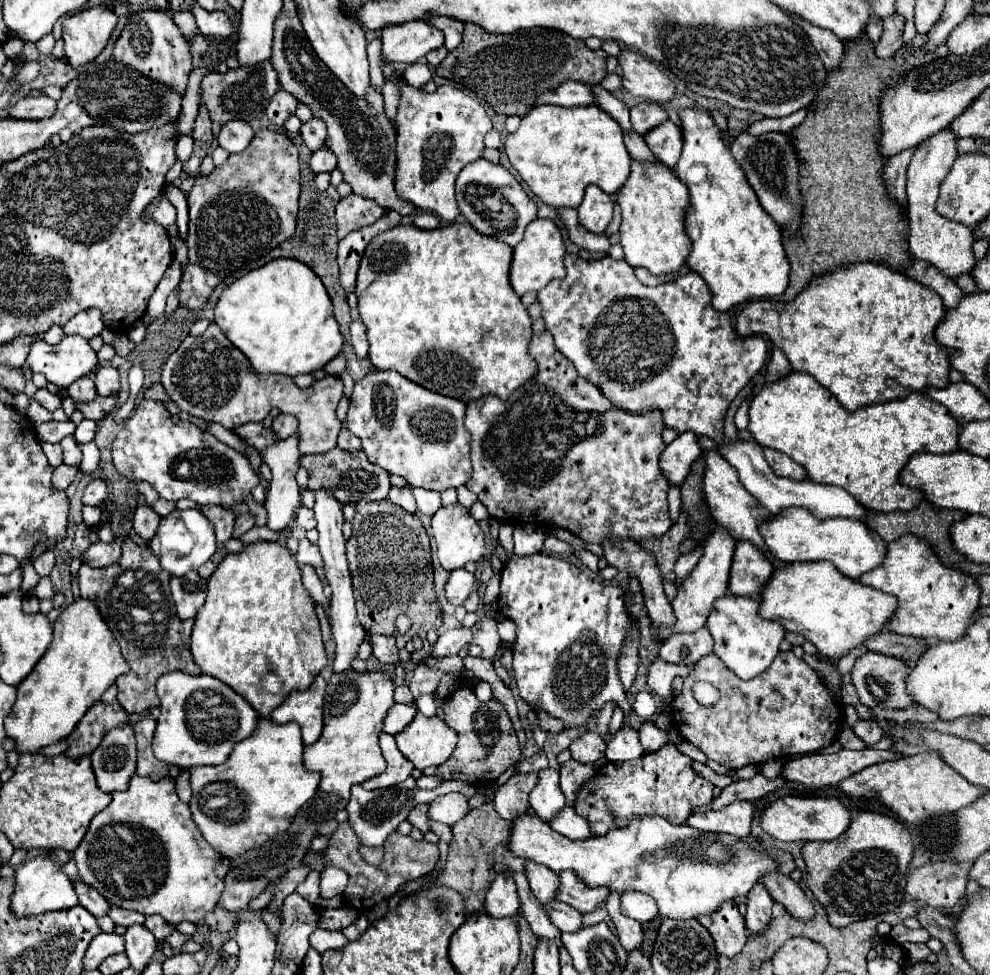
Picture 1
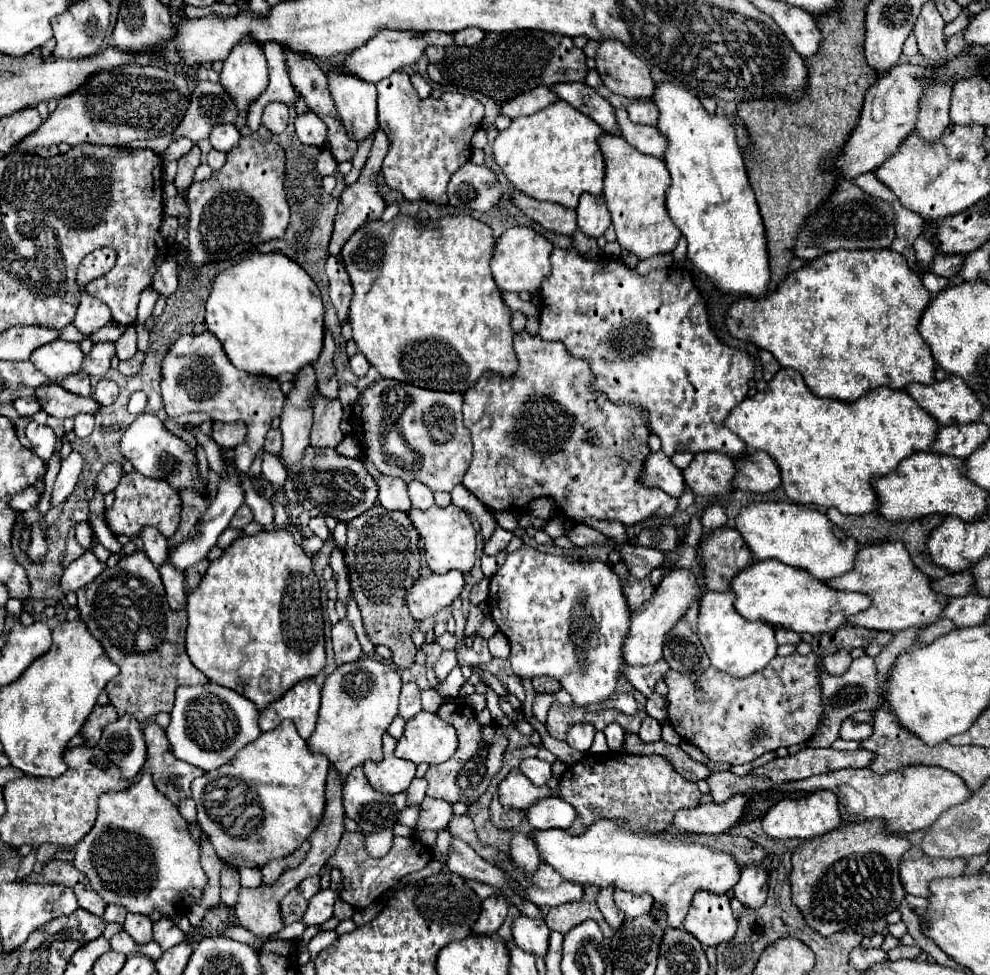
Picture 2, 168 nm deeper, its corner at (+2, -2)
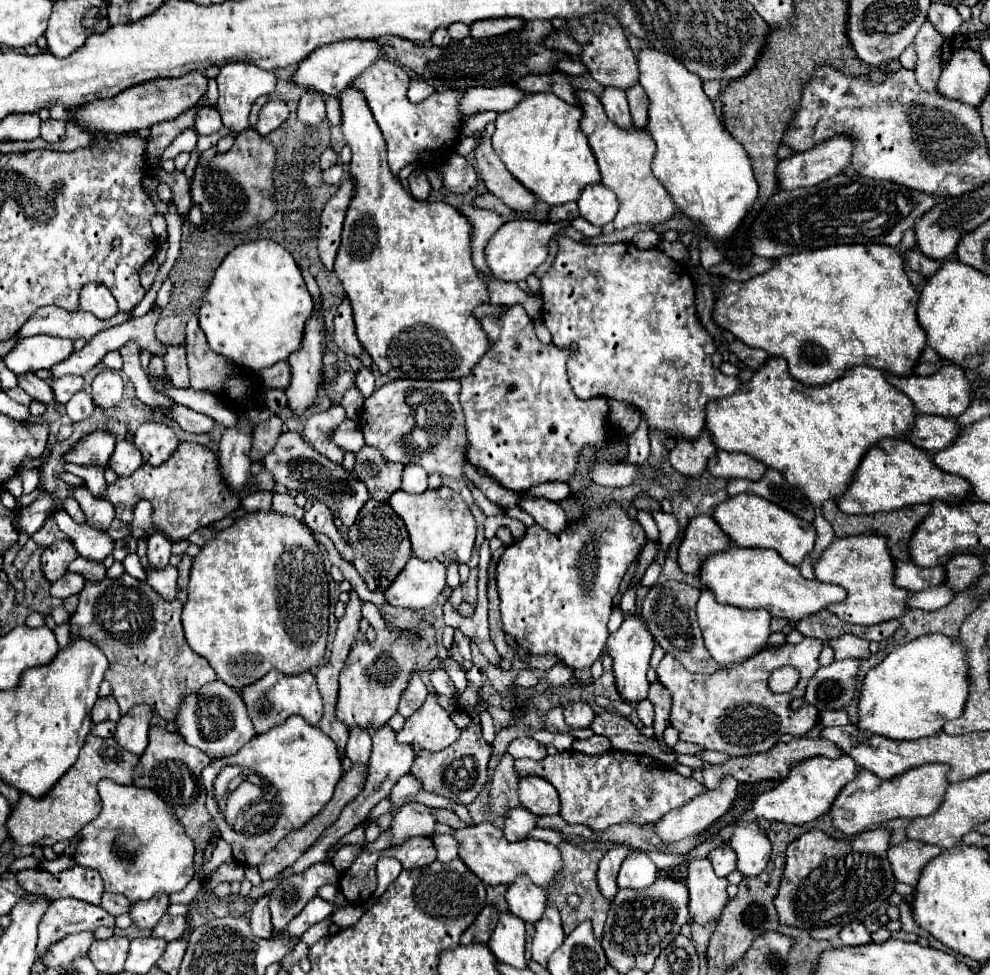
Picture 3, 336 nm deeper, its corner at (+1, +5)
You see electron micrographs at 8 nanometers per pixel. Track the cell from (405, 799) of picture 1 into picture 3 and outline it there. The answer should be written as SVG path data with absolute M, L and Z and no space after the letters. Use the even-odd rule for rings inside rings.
M358 727L350 729L350 739L348 739L348 745L346 745L346 755L350 757L352 763L366 765L368 757L370 757L370 747L372 747L372 741L370 741L368 729L358 729Z

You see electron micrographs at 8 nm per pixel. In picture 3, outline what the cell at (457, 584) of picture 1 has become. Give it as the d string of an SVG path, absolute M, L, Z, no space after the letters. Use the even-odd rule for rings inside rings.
M410 557L402 573L384 591L390 605L402 609L428 609L446 585L446 567L440 561Z

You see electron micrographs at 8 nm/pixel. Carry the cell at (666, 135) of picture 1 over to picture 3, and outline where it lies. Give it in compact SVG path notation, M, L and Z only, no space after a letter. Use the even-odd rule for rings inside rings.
M606 87L600 95L600 103L602 103L606 115L610 117L610 121L620 125L622 129L634 129L634 125L630 121L630 109L626 105L626 93L622 89Z

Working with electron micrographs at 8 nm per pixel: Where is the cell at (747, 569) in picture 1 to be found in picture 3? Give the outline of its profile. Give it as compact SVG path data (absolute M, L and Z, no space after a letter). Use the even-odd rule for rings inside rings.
M696 515L688 521L682 543L678 547L678 565L684 573L698 575L706 555L726 551L730 547L728 535L708 515Z

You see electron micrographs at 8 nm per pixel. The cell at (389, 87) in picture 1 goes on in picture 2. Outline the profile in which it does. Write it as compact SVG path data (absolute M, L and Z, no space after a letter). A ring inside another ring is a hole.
M377 128L375 132L375 138L373 138L373 146L371 146L371 154L367 158L367 164L359 176L359 180L351 186L347 186L339 198L339 206L337 206L337 216L335 216L335 230L333 230L333 236L331 236L331 244L329 244L329 252L331 254L339 254L341 248L345 246L345 242L349 240L349 236L353 236L353 232L357 232L361 226L365 226L367 222L373 222L373 220L379 220L383 210L385 210L385 202L383 198L379 196L377 192L377 186L375 186L375 174L377 170L381 168L381 162L387 154L387 146L389 146L389 138L385 138L385 130Z

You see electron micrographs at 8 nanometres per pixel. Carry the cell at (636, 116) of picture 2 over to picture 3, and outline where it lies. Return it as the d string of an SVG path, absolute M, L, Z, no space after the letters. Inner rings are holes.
M632 85L630 89L626 89L626 97L630 105L632 123L636 125L636 129L642 129L648 121L648 97L640 85Z

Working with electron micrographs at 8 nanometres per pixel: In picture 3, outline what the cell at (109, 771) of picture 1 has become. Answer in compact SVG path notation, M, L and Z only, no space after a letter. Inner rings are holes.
M150 705L132 707L118 721L118 729L116 729L116 735L114 735L116 741L124 749L142 755L146 745L148 745L148 727L150 727L152 717L154 717L154 709L150 709Z

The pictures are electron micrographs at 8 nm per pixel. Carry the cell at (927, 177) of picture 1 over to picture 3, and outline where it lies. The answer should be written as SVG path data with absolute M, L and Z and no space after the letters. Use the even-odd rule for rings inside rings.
M928 21L920 27L914 41L918 53L918 63L914 69L916 81L928 93L936 91L936 83L942 73L942 43L944 37Z

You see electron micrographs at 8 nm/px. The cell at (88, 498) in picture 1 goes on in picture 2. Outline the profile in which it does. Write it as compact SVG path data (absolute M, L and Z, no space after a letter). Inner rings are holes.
M107 464L107 466L101 470L99 478L97 478L97 488L99 488L103 494L113 492L115 486L119 484L119 478L121 478L121 476L123 476L123 468L121 468L119 464Z

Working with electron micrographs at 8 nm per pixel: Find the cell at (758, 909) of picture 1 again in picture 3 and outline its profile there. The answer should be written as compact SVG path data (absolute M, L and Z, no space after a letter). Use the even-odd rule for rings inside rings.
M738 821L730 837L730 847L738 855L738 871L744 877L762 873L770 861L770 841L756 821Z

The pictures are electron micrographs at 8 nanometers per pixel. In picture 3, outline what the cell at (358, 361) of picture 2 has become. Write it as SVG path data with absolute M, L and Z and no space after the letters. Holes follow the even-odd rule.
M362 367L360 373L356 375L356 387L360 389L364 399L374 393L374 375L372 375L372 371L368 367Z

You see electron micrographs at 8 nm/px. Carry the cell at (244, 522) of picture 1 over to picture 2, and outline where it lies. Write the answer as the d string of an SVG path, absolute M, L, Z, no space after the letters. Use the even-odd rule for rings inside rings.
M243 474L239 478L241 478L241 486L245 490L245 504L253 512L253 520L259 522L265 528L273 528L273 508L271 508L271 502L259 496L259 492L253 488L249 476Z

